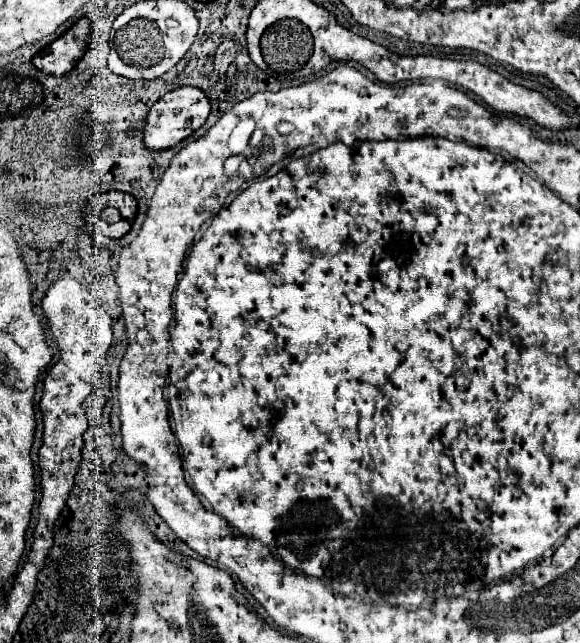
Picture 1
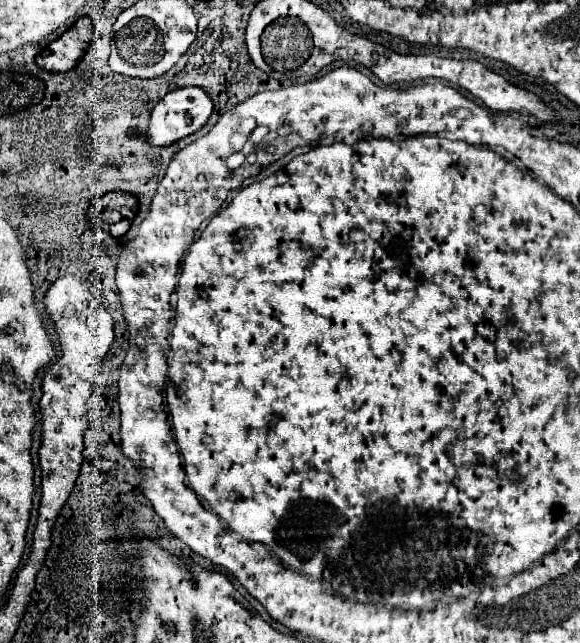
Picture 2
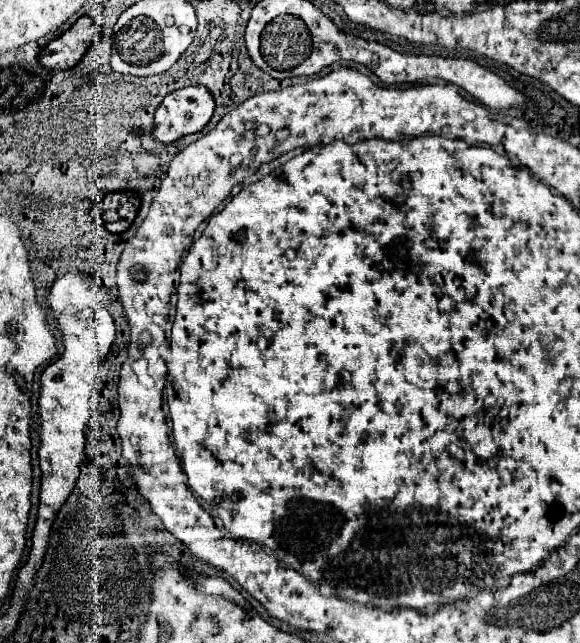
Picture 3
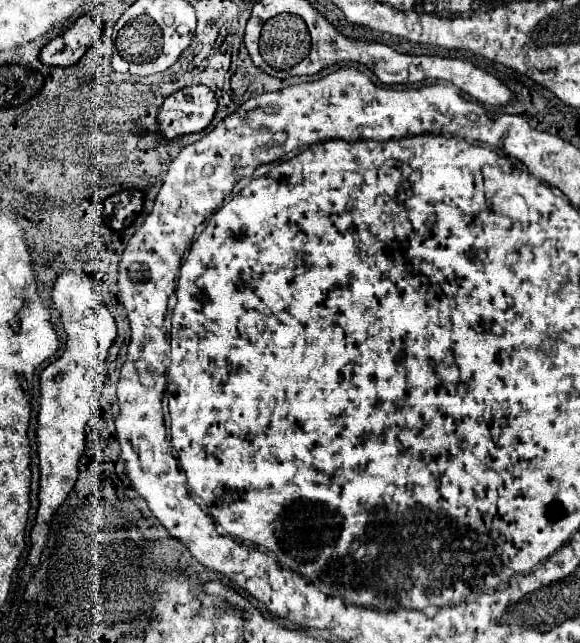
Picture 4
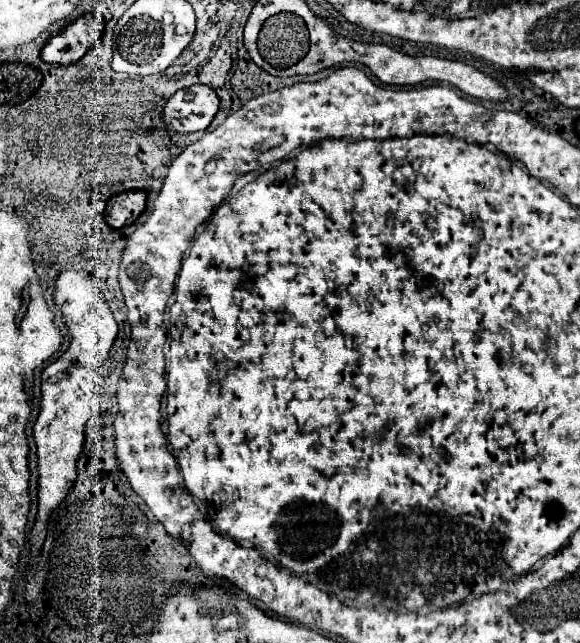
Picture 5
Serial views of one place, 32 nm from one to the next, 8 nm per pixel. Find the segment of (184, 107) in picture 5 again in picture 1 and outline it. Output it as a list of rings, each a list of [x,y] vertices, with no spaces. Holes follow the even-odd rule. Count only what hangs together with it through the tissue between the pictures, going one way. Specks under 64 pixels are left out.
[[[182,86],[164,94],[148,112],[146,128],[144,128],[144,144],[152,150],[164,150],[178,144],[180,140],[194,134],[200,126],[204,126],[210,110],[212,106],[210,106],[208,96],[204,96],[204,92],[200,92],[198,88]]]

